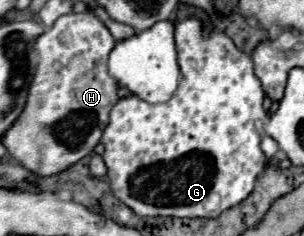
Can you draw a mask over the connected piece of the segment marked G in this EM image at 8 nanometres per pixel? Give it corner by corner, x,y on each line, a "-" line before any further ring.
189,16
185,20
181,20
175,28
175,44
177,44
177,54
179,54
179,66
181,66
181,82
179,82
179,88
177,92
171,96
171,100
167,104
143,104
143,100
135,94
127,96
127,98
121,98
113,110
111,110
111,118
109,118
109,124
107,128
103,130
103,146
105,146
105,152
103,152
103,160
107,164
107,176
109,176
109,182
111,182
111,190
113,194
125,204
129,206
133,212
137,212
139,216
181,216
181,218
217,218
221,212
229,210
231,206
237,206
241,204
251,192
253,192
253,186
255,186
255,180
257,176
261,174
261,170
265,168
267,164
267,158
265,154
261,152
259,148
259,140
261,136
265,134
263,132
263,126
265,126
265,118
267,118
267,112
263,108
263,100
265,100
265,92
261,88
261,82
259,78
253,74
253,60
249,54
241,52
233,40
223,34
223,32
211,32
211,34
205,34
205,28
203,28
203,22
195,16

